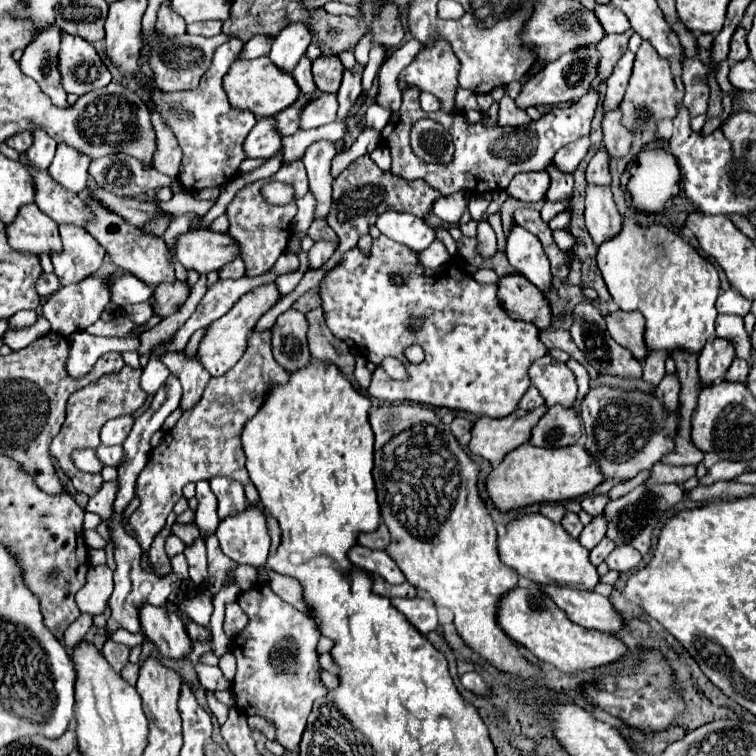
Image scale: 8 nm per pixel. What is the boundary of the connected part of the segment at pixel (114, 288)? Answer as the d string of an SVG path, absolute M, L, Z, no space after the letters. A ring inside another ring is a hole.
M130 273L114 277L110 283L110 291L112 291L112 303L116 303L118 307L130 303L144 303L152 299L152 289L138 277L132 277Z

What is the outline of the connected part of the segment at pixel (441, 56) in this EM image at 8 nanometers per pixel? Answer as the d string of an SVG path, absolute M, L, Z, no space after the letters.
M436 37L430 43L424 43L422 49L418 51L418 55L414 57L414 61L408 67L402 69L400 81L406 81L410 85L416 85L420 91L426 91L426 93L432 93L434 97L438 97L440 111L444 111L448 115L460 115L460 109L456 105L458 71L460 71L460 61L454 57L452 47L442 37Z

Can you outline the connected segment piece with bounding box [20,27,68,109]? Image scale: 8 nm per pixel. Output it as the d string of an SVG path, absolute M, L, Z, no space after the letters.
M50 27L44 33L38 35L34 43L30 43L24 49L20 67L22 71L32 77L40 89L52 99L56 107L68 107L66 93L60 85L60 73L58 73L58 43L60 43L60 29Z

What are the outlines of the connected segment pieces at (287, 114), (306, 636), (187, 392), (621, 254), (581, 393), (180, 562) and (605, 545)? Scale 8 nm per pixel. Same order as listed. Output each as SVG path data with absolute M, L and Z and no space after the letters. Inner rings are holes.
M316 91L314 95L302 95L294 105L290 105L288 109L284 109L284 111L280 111L280 113L276 115L276 127L280 129L280 135L282 135L282 137L292 135L292 133L298 131L298 113L300 113L300 109L302 109L312 97L316 97L316 95L318 95L318 91Z
M256 585L242 593L238 603L250 621L230 643L230 651L238 659L238 671L232 685L236 709L242 709L248 717L260 715L270 721L276 727L276 741L294 749L300 743L314 699L328 691L318 673L316 643L320 633L310 617L282 601L266 585Z
M166 353L160 357L160 361L164 361L164 365L168 365L168 369L178 375L180 383L182 383L182 399L180 399L180 409L188 411L192 409L192 405L196 405L196 401L200 401L200 395L204 393L208 381L210 381L210 373L204 371L204 367L196 361L196 357L186 359L184 353Z
M626 219L620 235L598 247L598 269L614 303L620 309L638 309L646 317L644 343L650 353L700 353L706 341L714 337L718 271L678 235L658 225L644 229ZM658 247L662 247L662 255L658 255Z
M570 359L570 361L566 361L566 365L568 365L568 369L572 369L572 373L576 375L576 381L578 381L578 401L576 401L576 413L578 413L578 417L580 417L580 403L582 403L582 399L588 395L588 391L590 391L590 377L588 377L588 373L586 373L586 369L578 363L578 361L574 361L574 359Z
M182 553L174 555L174 557L170 559L170 563L172 563L174 573L176 573L180 579L186 579L186 577L188 577L188 563L186 563L186 559L182 557Z
M606 537L602 543L598 543L598 545L590 551L590 561L592 561L594 565L600 565L600 563L612 553L614 547L616 547L616 543L614 543L614 541L608 541L608 537Z

